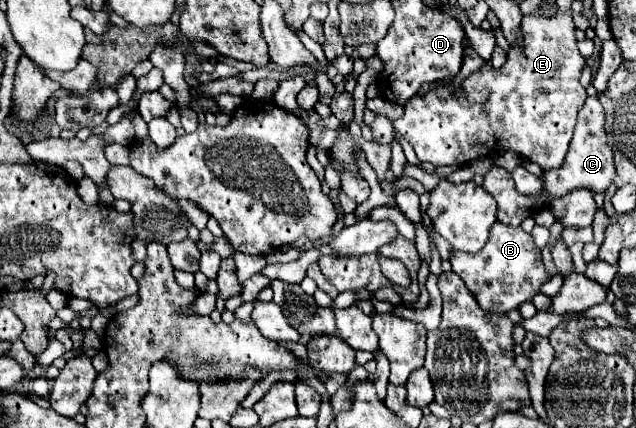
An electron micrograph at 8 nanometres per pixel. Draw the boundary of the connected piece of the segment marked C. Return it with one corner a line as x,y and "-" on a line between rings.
587,101
579,109
575,133
573,133
573,139
571,139
571,145
569,145
569,151
567,151
563,165
555,171
543,173
543,187
549,191
551,197
563,197
577,187
585,187
591,191
605,191
613,183
613,179
615,179
613,151
607,145
603,123
605,123
605,113
603,113
601,103

